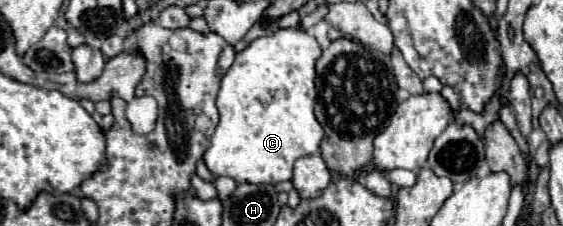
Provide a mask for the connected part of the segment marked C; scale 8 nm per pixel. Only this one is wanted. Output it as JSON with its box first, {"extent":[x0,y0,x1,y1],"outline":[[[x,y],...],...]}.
{"extent":[204,29,324,183],"outline":[[[276,29],[272,35],[258,37],[244,51],[236,53],[236,59],[222,79],[218,91],[220,123],[212,135],[210,147],[204,153],[208,169],[220,177],[232,177],[236,183],[270,183],[288,181],[292,177],[292,165],[298,157],[314,155],[320,149],[324,129],[314,117],[316,87],[314,87],[314,63],[320,57],[320,47],[314,37],[304,29]]]}

